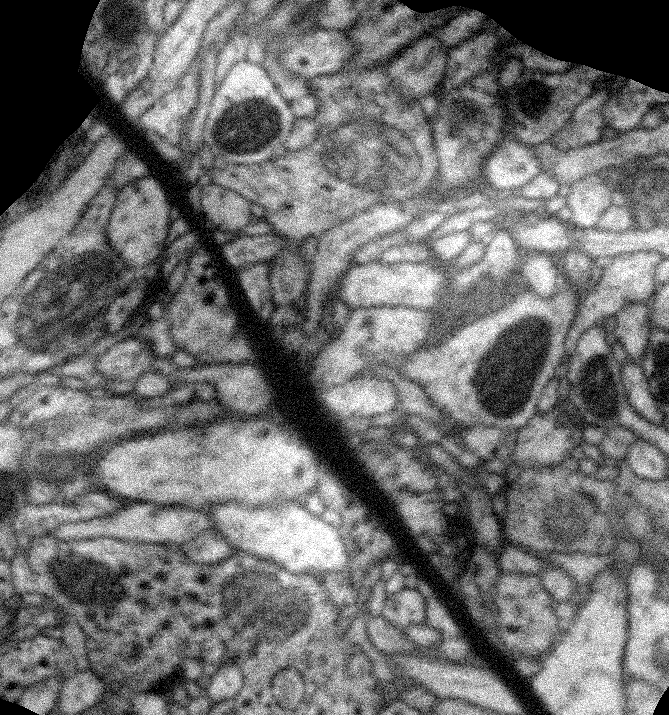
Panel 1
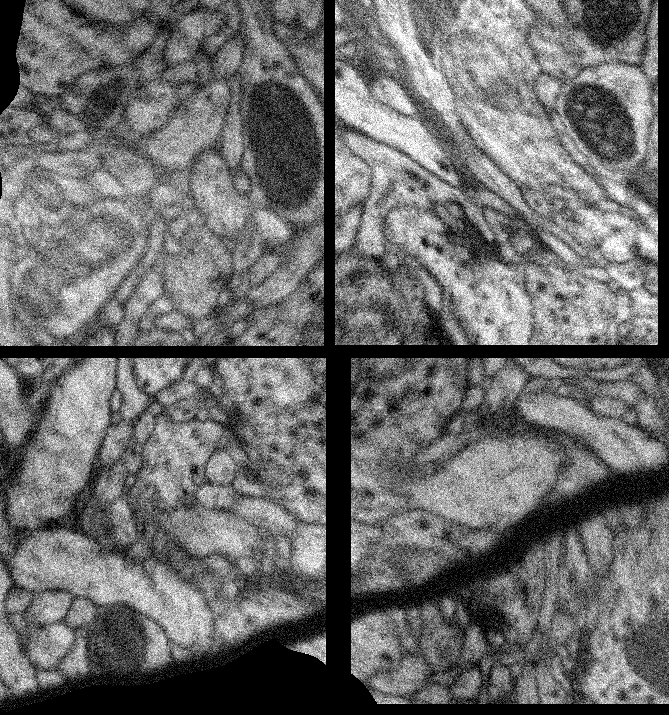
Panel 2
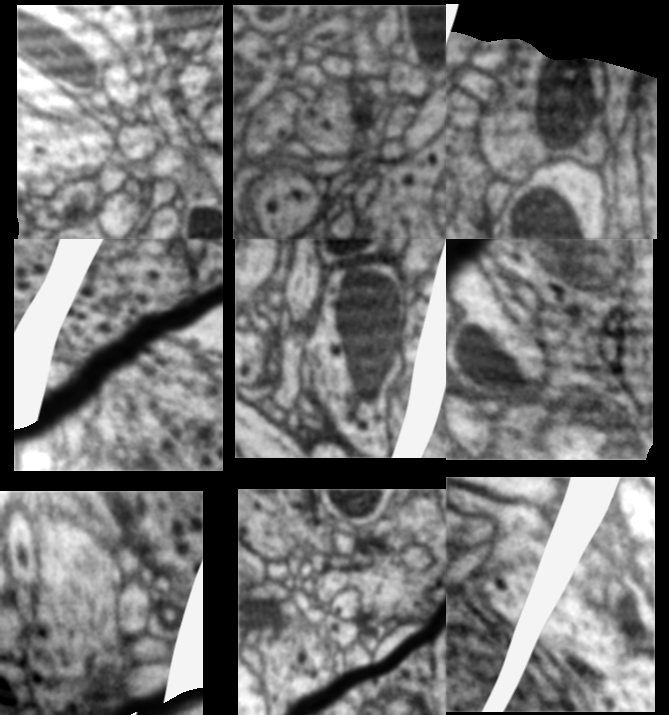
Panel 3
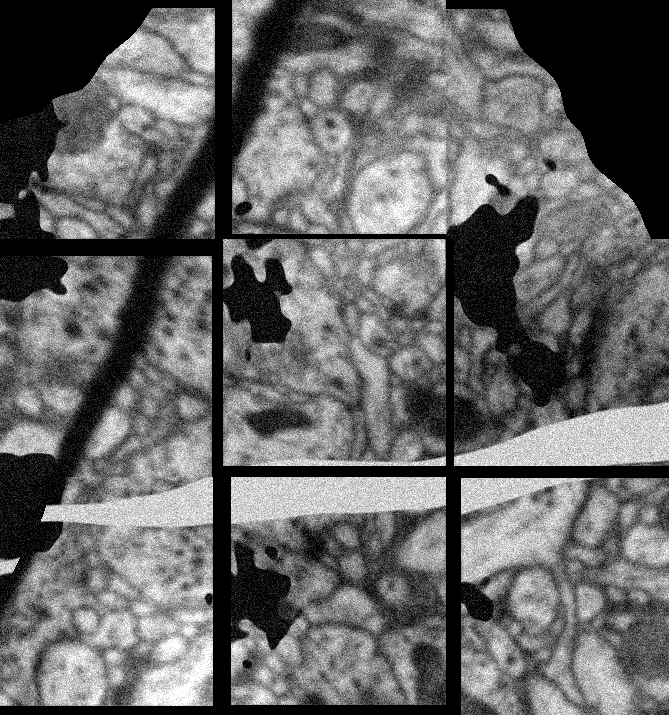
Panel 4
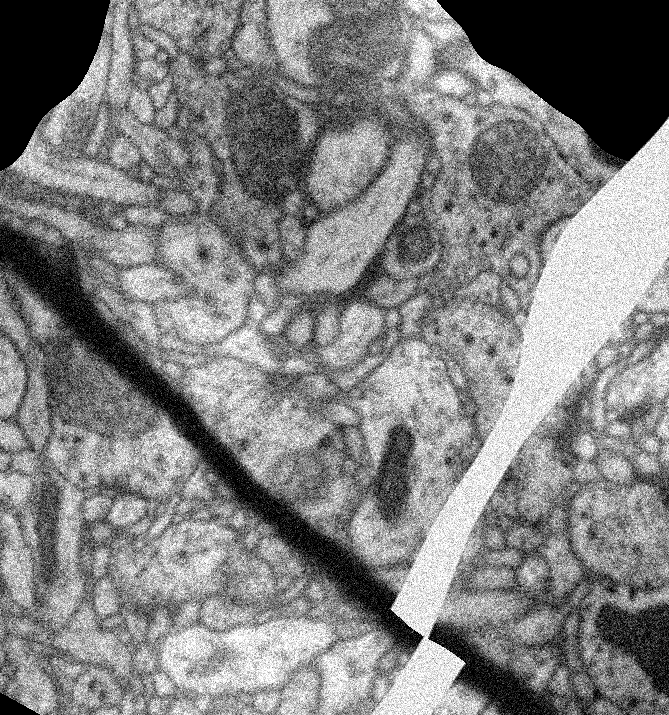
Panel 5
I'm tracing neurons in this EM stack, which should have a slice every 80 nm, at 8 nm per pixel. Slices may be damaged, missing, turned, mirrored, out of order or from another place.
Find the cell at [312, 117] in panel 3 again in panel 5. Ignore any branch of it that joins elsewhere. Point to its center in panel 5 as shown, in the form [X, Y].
[274, 548]

